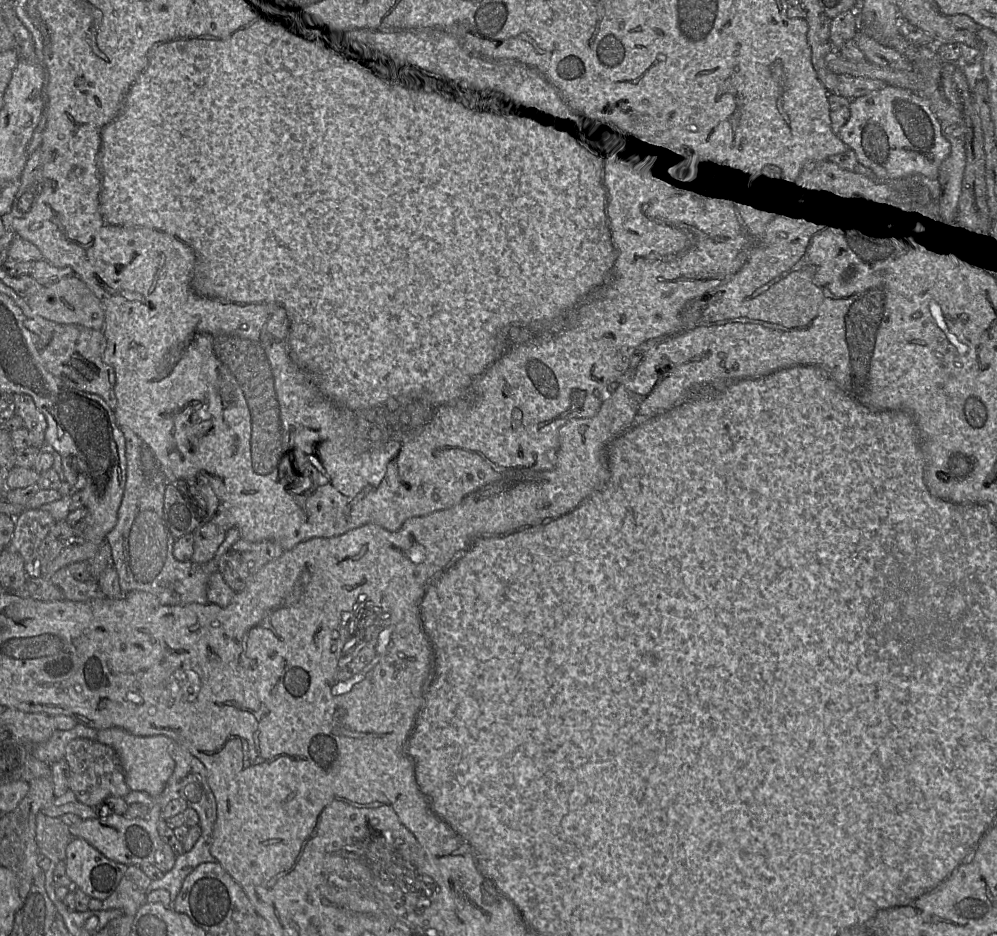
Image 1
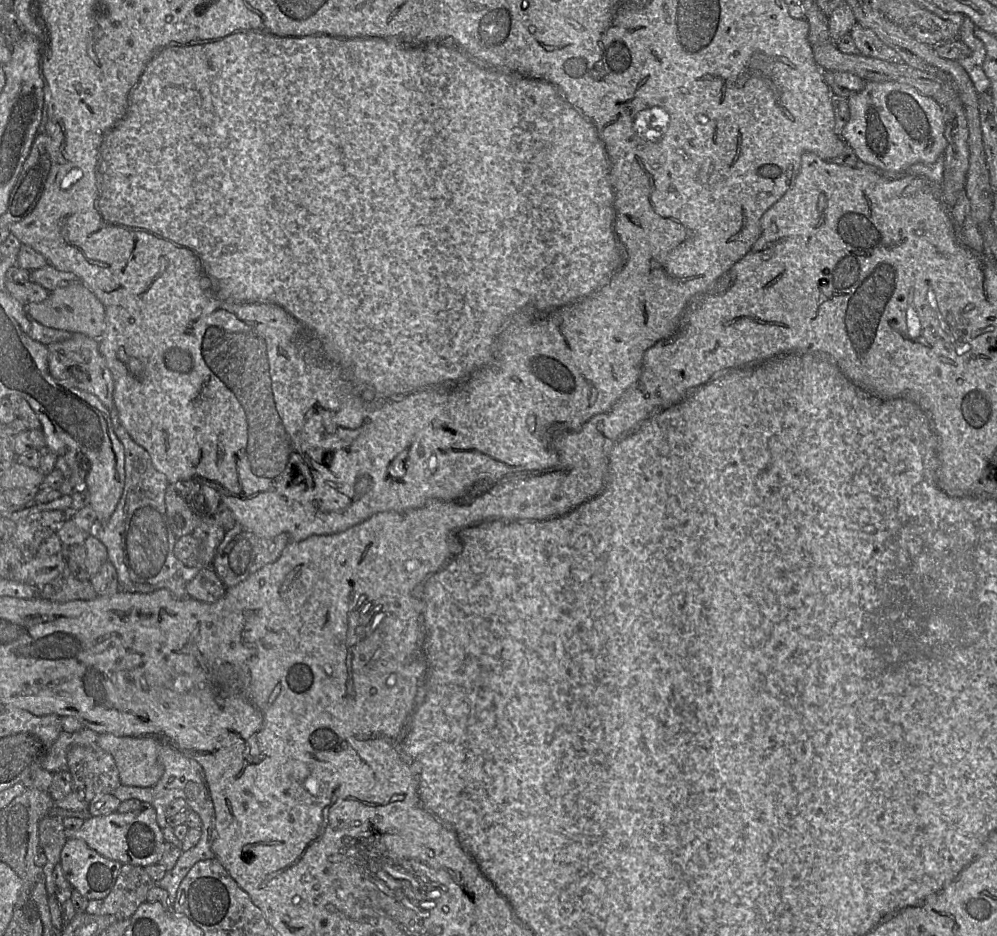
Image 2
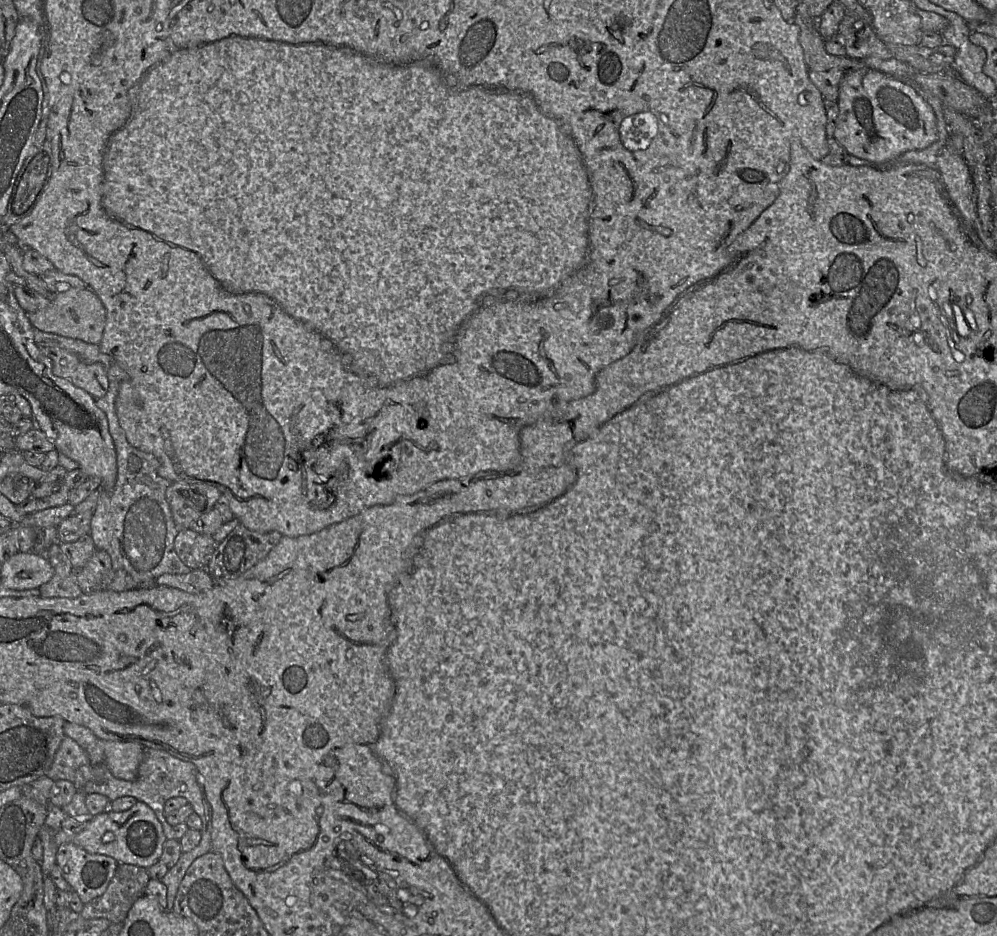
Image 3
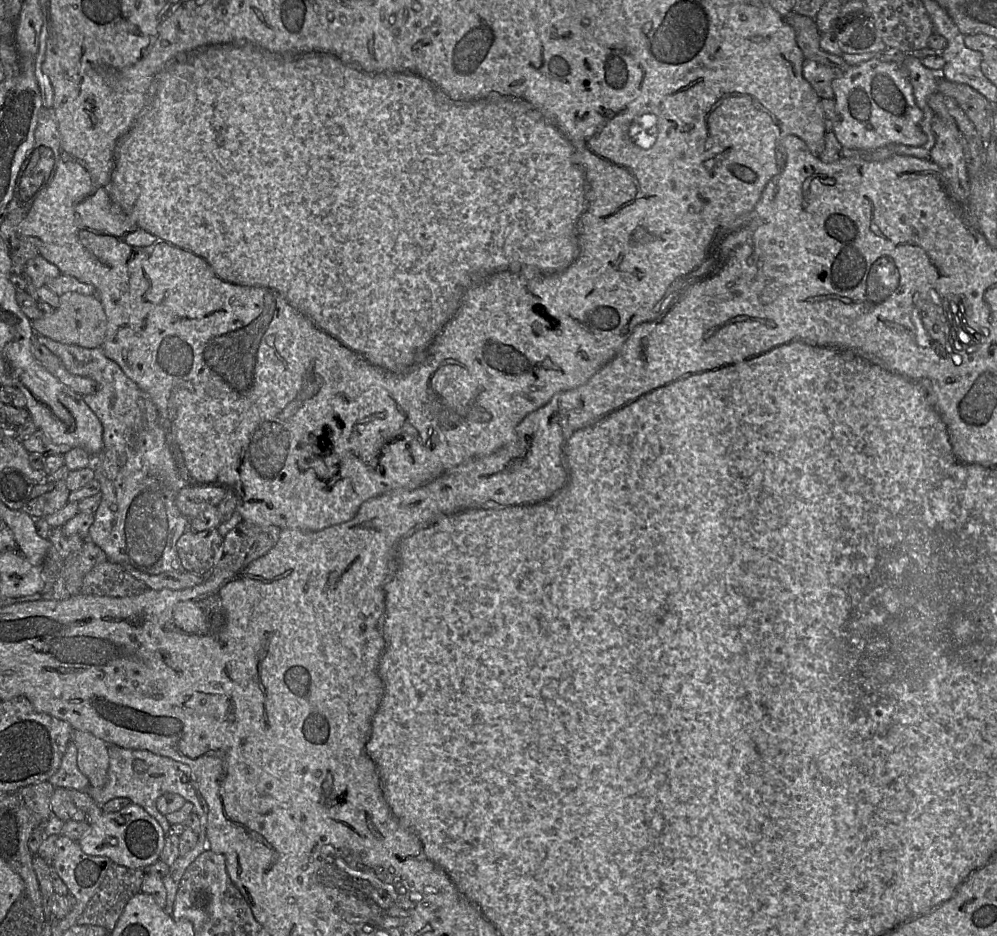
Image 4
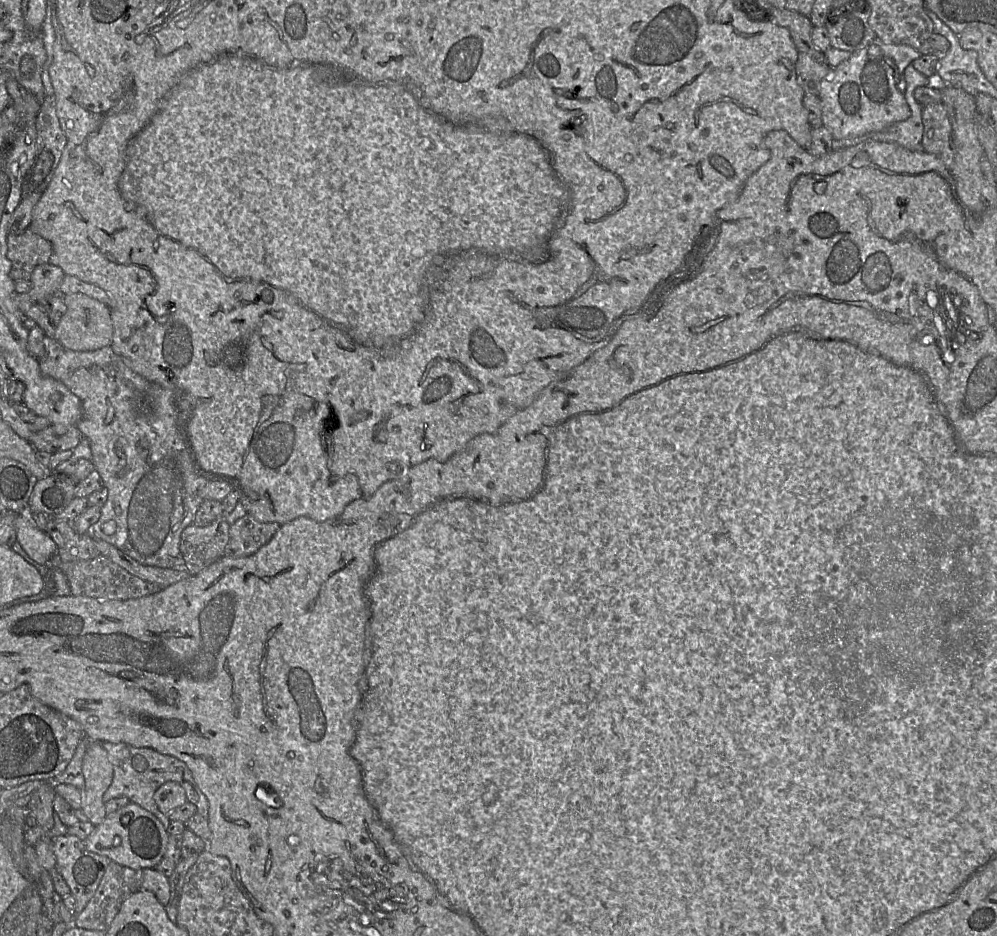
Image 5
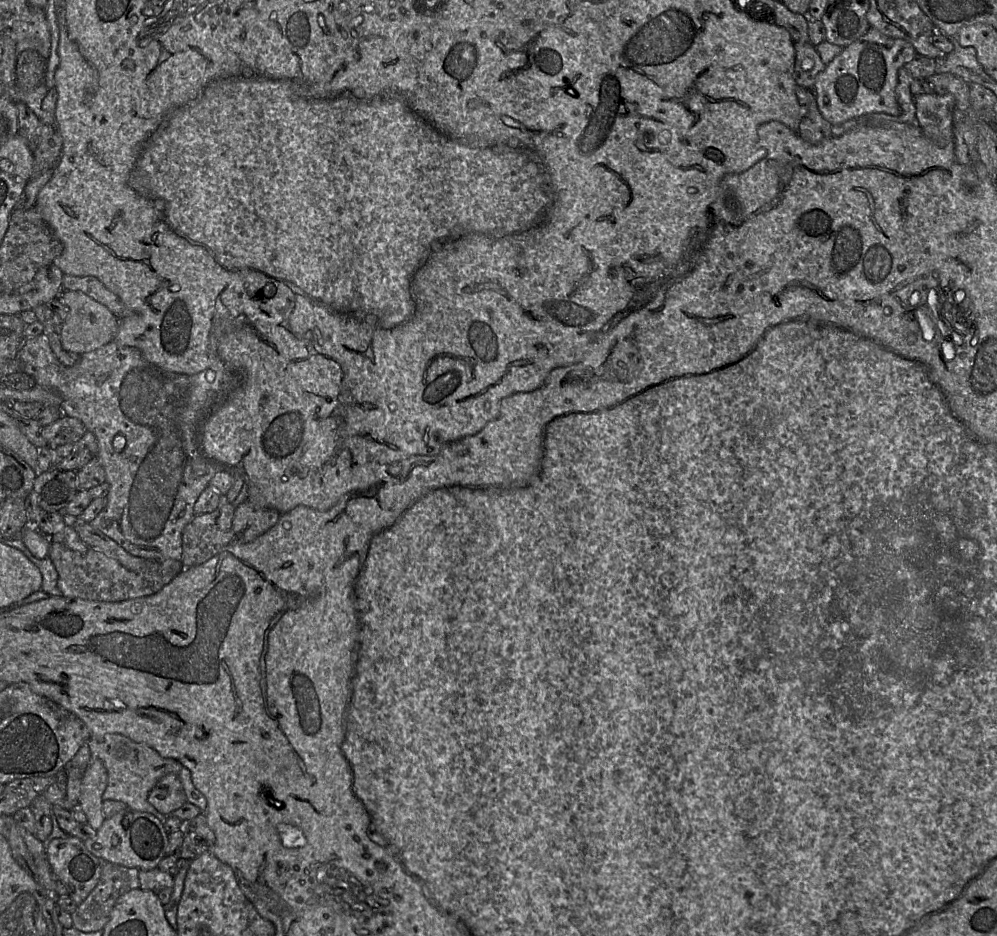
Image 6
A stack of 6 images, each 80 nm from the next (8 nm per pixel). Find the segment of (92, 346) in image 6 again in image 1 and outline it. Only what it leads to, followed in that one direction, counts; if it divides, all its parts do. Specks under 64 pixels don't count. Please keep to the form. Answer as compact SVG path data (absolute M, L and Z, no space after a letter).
M77 275L63 277L50 285L43 286L26 302L35 314L59 325L75 324L103 331L104 311L101 303Z

